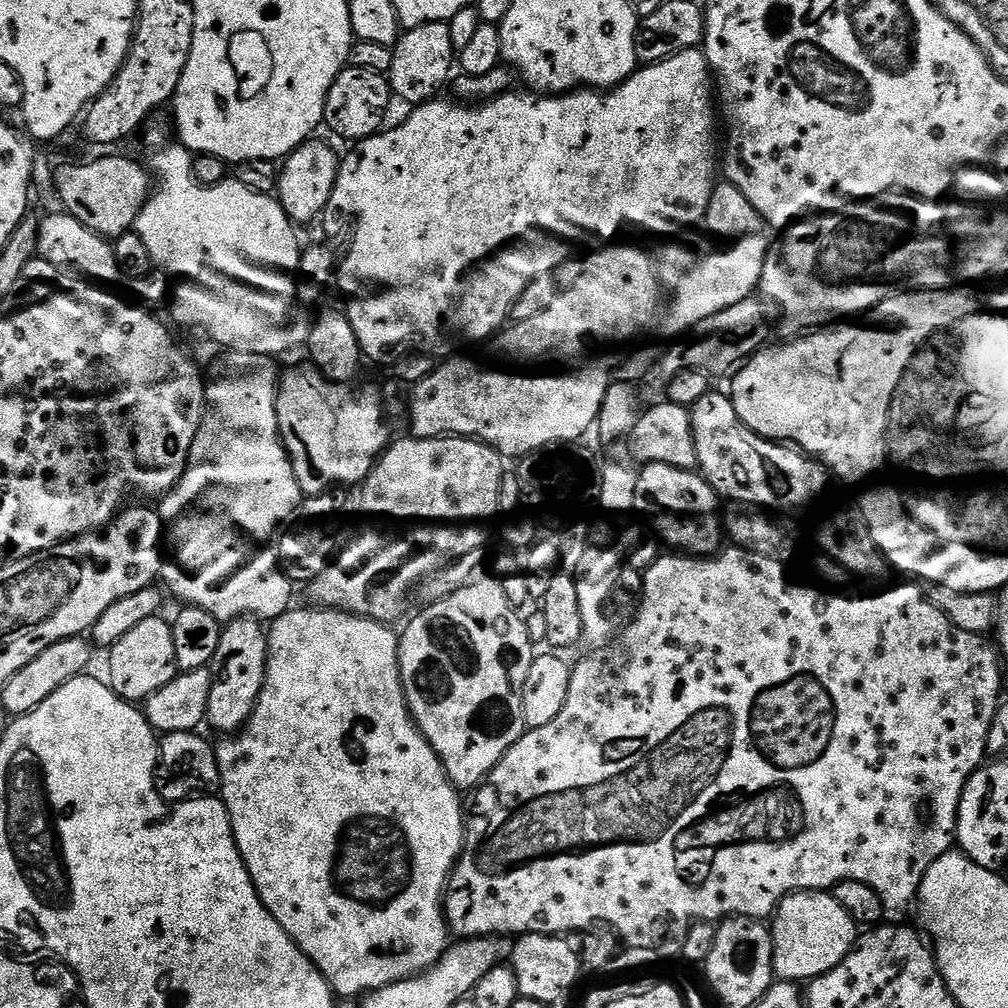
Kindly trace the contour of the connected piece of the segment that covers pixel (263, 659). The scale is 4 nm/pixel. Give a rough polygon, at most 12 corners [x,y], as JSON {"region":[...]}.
{"region":[[223,625],[206,724],[236,734],[264,689],[268,632]]}

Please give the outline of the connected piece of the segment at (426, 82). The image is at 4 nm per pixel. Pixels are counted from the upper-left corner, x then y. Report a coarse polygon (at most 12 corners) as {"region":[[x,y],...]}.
{"region":[[447,23],[409,28],[392,48],[392,94],[435,100],[454,72]]}

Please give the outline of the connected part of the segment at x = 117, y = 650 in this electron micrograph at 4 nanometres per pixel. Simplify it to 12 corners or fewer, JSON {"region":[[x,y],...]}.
{"region":[[146,618],[107,656],[107,683],[147,702],[178,675],[172,625]]}

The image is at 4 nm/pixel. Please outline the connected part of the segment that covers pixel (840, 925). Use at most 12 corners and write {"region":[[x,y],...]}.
{"region":[[831,891],[793,892],[770,924],[772,970],[811,982],[858,925]]}

